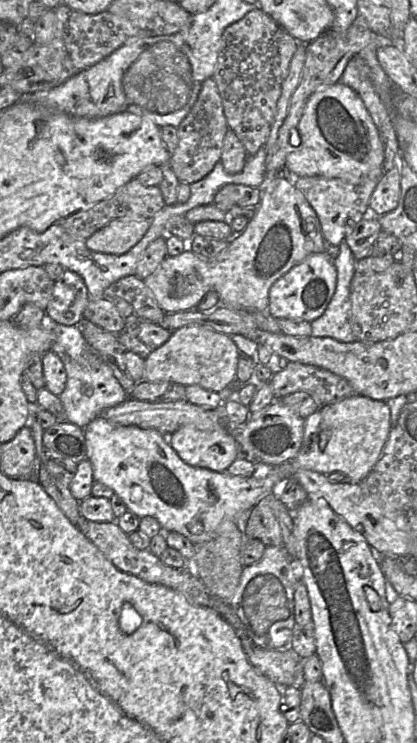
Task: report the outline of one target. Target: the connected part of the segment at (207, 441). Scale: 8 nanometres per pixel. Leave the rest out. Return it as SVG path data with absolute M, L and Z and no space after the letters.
M186 425L171 434L167 441L186 464L215 472L226 472L242 456L237 441L225 426L200 430Z

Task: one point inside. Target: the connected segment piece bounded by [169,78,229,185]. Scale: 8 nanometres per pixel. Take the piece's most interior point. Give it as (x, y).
(201, 133)

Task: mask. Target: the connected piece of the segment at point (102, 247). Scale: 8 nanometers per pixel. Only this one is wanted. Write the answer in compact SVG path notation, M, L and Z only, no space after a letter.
M118 218L85 240L88 249L122 255L134 247L148 231L151 219Z

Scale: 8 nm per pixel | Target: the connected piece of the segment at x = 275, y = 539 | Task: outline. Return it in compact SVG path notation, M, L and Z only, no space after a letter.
M277 493L263 497L250 511L244 530L246 538L258 539L267 546L283 546L279 523L270 507Z

